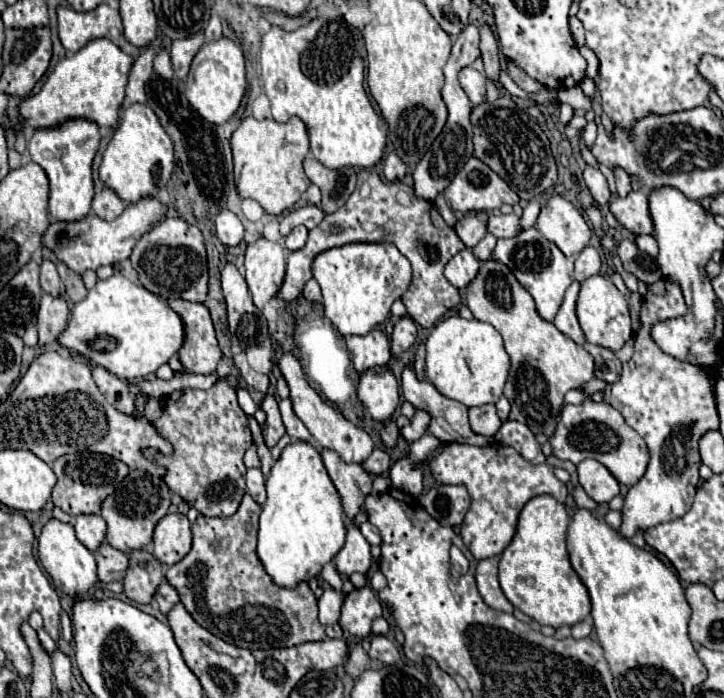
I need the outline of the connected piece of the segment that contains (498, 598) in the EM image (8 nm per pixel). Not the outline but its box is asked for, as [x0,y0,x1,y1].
[475,556,513,612]

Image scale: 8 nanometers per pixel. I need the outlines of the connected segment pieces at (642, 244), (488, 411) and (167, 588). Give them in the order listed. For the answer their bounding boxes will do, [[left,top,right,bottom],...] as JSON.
[[637,236,657,256],[469,404,501,438],[155,580,179,614]]

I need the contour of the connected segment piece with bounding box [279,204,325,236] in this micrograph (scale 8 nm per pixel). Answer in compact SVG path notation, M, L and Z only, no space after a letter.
M313 204L303 206L303 208L295 210L295 212L289 212L287 216L281 218L281 226L279 226L281 236L287 236L295 226L301 226L301 224L307 226L307 228L313 228L313 226L317 226L323 220L323 216L325 214Z

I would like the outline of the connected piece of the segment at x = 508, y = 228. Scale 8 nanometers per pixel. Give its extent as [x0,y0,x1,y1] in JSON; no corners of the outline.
[489,214,521,238]

